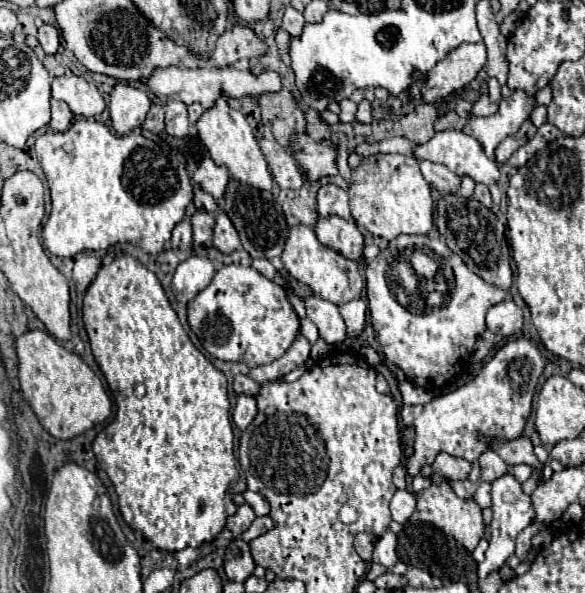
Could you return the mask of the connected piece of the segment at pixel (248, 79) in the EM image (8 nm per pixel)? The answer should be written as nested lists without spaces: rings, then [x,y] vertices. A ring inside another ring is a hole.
[[[166,66],[166,68],[156,68],[144,84],[154,92],[162,102],[170,100],[182,100],[184,104],[198,102],[204,108],[212,108],[218,96],[228,96],[228,98],[242,98],[242,96],[252,96],[258,98],[264,92],[278,92],[280,90],[280,76],[276,72],[262,72],[260,76],[254,76],[250,70],[240,72],[234,68],[192,68],[184,70],[178,66]]]

